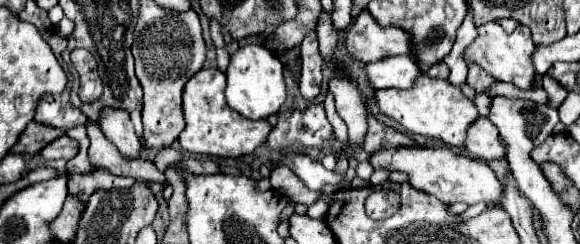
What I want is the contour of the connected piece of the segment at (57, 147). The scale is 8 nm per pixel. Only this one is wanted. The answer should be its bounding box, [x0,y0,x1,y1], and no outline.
[41,135,79,159]

